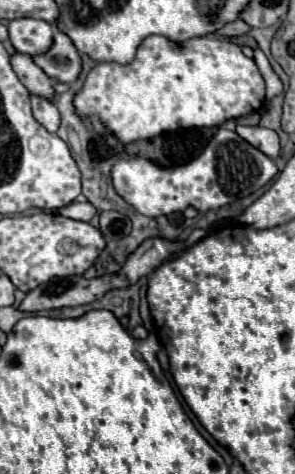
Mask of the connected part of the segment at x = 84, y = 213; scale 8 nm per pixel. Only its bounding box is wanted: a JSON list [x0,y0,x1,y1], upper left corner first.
[71,202,97,222]

